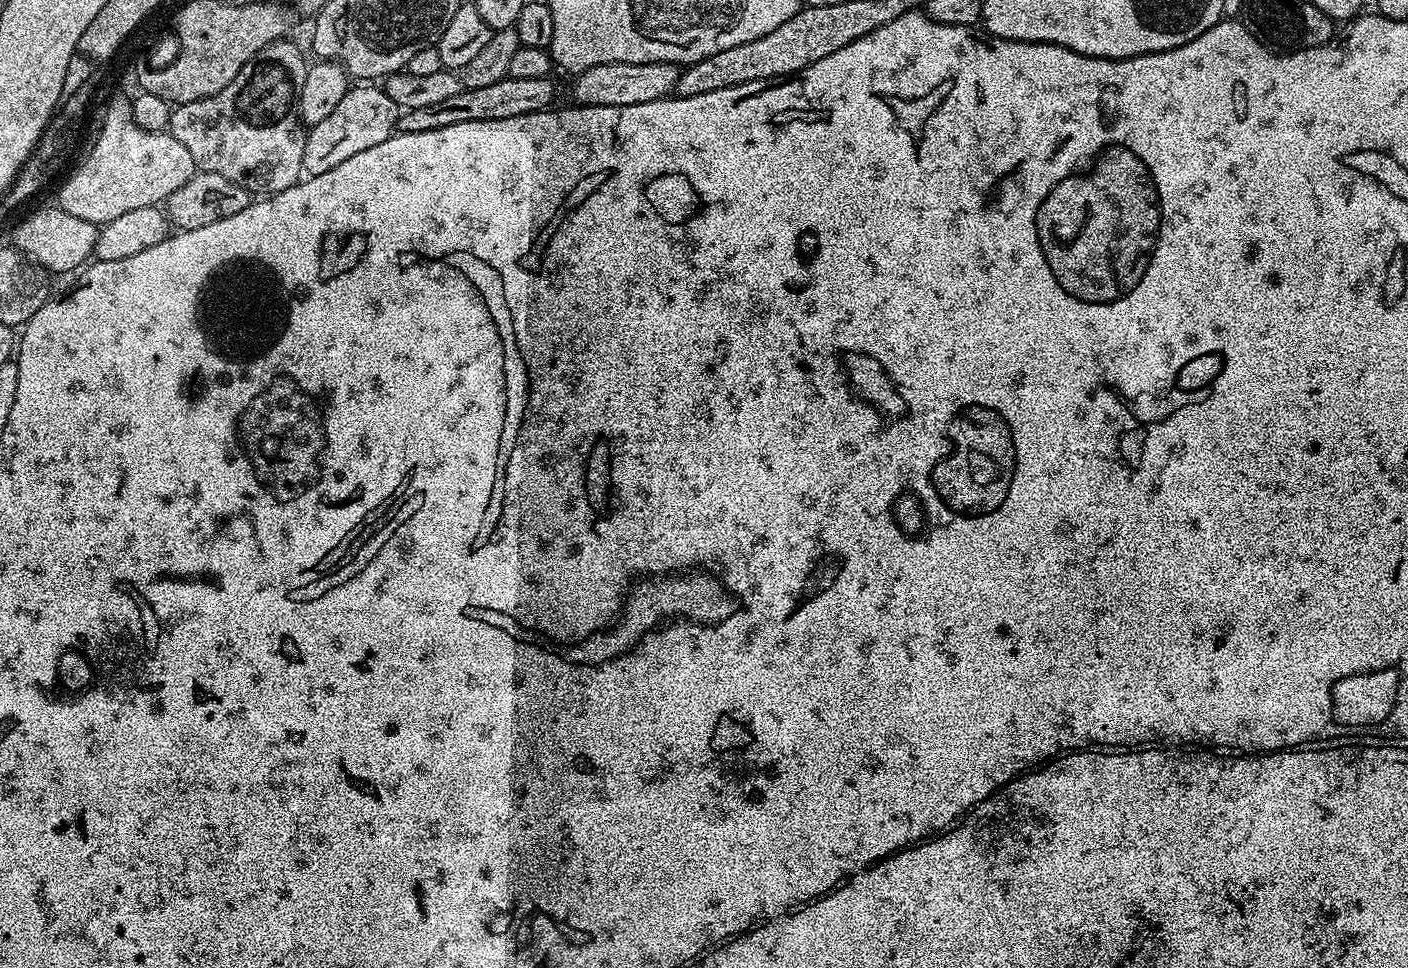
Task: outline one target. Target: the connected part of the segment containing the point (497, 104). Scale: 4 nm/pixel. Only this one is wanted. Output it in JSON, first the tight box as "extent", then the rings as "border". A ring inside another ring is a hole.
{"extent":[396,75,557,134],"border":[[[508,75],[502,82],[491,86],[464,88],[451,98],[445,98],[434,106],[418,106],[401,111],[396,122],[396,132],[418,134],[422,130],[438,130],[442,126],[454,126],[458,122],[490,122],[502,118],[518,118],[522,114],[534,114],[551,109],[557,103],[556,84],[552,78],[514,78]]]}

